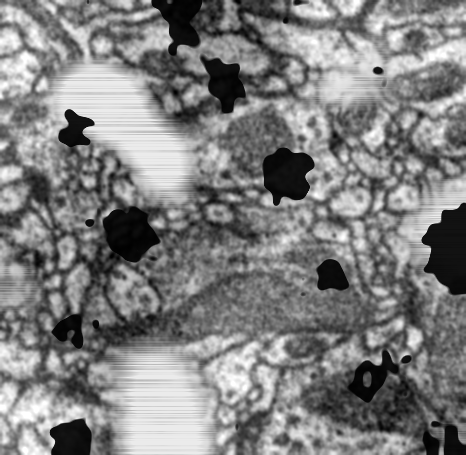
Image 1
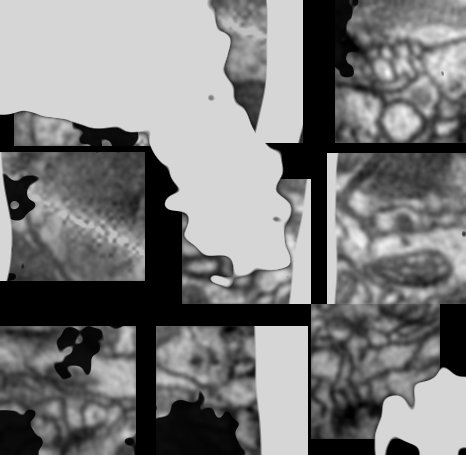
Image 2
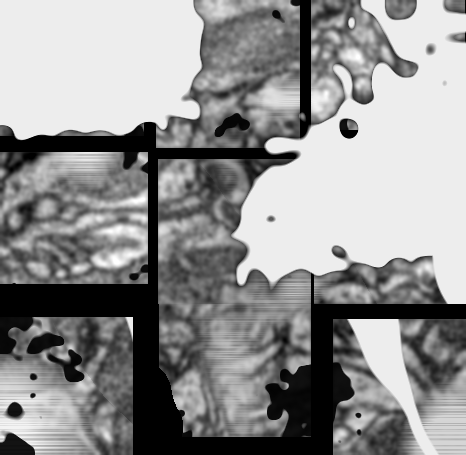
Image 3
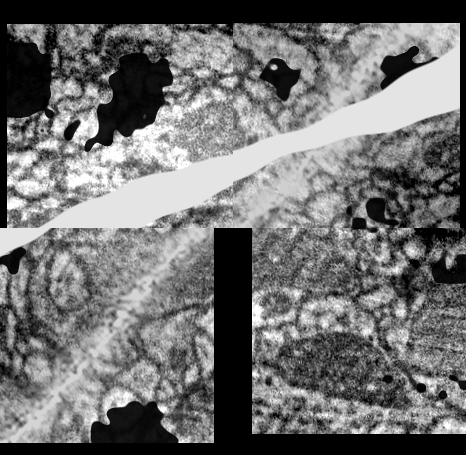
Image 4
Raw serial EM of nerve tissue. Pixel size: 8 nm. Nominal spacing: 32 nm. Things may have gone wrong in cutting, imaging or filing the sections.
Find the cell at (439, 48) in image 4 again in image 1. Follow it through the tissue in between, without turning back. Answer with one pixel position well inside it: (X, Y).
(461, 70)

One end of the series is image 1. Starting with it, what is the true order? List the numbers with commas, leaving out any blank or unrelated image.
1, 2, 4, 3

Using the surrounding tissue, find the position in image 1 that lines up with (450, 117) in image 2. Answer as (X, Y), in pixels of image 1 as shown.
(227, 424)

